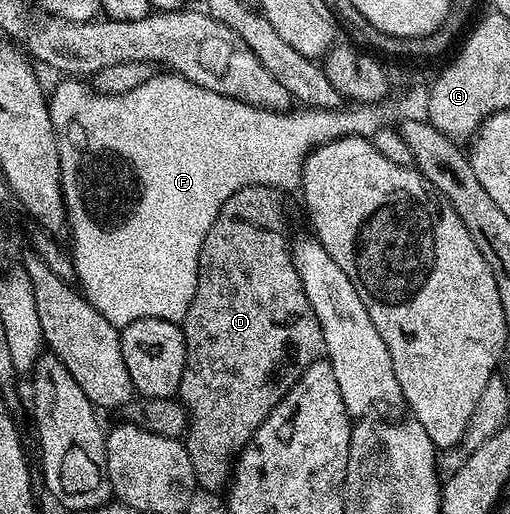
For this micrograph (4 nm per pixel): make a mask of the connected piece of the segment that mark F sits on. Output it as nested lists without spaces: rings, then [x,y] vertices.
[[[157,74],[149,81],[142,82],[138,90],[130,90],[117,96],[102,96],[92,91],[87,83],[76,78],[61,79],[56,89],[51,89],[48,113],[56,128],[56,141],[60,147],[60,181],[64,191],[64,209],[68,211],[67,227],[72,228],[72,248],[70,255],[76,265],[79,287],[83,295],[114,327],[122,329],[130,322],[138,322],[138,318],[162,318],[173,322],[183,321],[184,315],[190,310],[190,302],[198,286],[198,266],[202,242],[214,226],[214,218],[222,210],[222,206],[238,190],[249,188],[252,184],[266,184],[285,193],[297,191],[304,177],[304,163],[314,148],[321,148],[338,138],[347,136],[366,136],[371,138],[380,128],[387,127],[401,120],[427,120],[428,118],[428,88],[405,87],[401,96],[393,95],[385,98],[379,104],[356,104],[338,108],[306,108],[300,112],[269,112],[267,108],[254,108],[222,94],[214,94],[214,90],[206,90],[194,82],[175,74]]]

